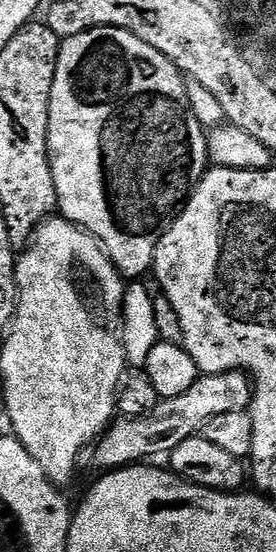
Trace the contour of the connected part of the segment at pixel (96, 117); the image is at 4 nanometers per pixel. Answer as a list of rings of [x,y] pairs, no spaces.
[[[96,27],[87,29],[75,37],[64,40],[59,49],[59,57],[55,65],[55,81],[49,94],[49,136],[47,137],[49,164],[55,177],[55,193],[57,194],[57,211],[60,218],[93,236],[109,259],[117,266],[117,271],[126,280],[137,281],[141,275],[149,275],[153,270],[153,258],[161,238],[171,229],[171,225],[181,214],[182,207],[189,202],[193,188],[201,182],[201,176],[210,166],[209,149],[206,128],[195,117],[189,100],[189,89],[186,76],[182,75],[177,66],[172,63],[159,49],[151,49],[147,41],[135,37],[127,29],[118,27]]]

